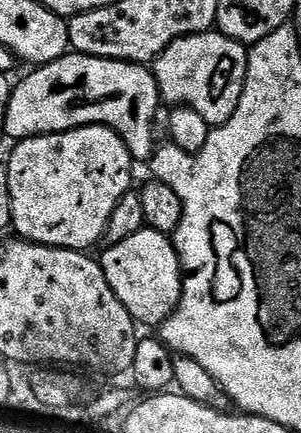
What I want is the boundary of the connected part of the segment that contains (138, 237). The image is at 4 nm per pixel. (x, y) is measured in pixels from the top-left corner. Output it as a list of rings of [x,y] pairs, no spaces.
[[[145,228],[141,232],[133,232],[133,236],[121,240],[121,244],[107,246],[104,251],[101,263],[105,280],[109,280],[109,288],[113,288],[117,300],[125,304],[136,323],[162,327],[178,308],[183,295],[185,275],[174,241],[168,235]]]

